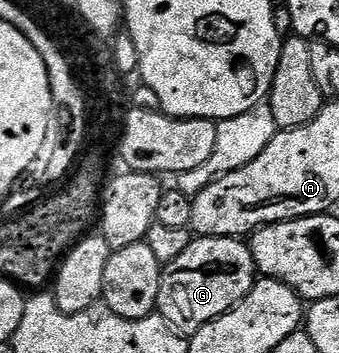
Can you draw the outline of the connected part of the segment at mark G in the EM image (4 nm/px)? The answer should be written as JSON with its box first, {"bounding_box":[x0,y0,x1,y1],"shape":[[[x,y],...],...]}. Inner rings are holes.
{"bounding_box":[159,236,258,335],"shape":[[[197,236],[170,263],[160,279],[159,316],[165,317],[173,329],[191,335],[202,326],[235,309],[258,280],[252,250],[243,240],[234,237]]]}

